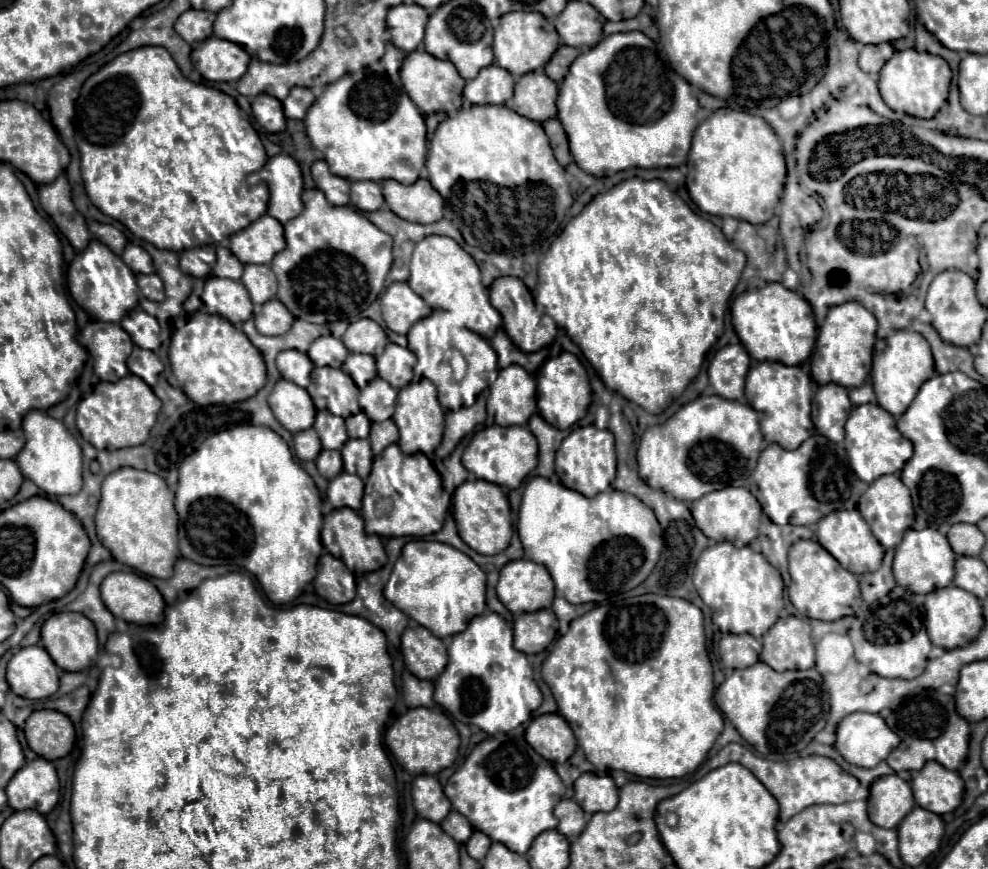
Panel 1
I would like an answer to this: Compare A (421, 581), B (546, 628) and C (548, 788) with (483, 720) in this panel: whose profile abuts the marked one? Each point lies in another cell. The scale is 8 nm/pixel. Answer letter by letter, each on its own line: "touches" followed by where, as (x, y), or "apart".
A: touches (467, 624)
B: touches (514, 646)
C: touches (498, 731)

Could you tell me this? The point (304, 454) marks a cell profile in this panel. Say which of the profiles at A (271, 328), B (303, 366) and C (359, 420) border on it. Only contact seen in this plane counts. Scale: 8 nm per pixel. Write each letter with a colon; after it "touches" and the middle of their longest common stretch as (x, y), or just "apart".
A: apart
B: apart
C: apart

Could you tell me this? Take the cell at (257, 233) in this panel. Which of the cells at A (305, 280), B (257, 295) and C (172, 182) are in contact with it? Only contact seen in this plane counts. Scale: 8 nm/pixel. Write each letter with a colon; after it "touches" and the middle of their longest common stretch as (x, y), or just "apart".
A: touches (285, 244)
B: touches (256, 263)
C: touches (245, 226)

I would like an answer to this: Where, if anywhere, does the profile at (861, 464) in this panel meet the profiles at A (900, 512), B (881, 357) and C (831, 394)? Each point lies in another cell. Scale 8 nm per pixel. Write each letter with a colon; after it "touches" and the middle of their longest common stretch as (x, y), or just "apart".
A: touches (884, 474)
B: touches (885, 410)
C: touches (844, 425)

